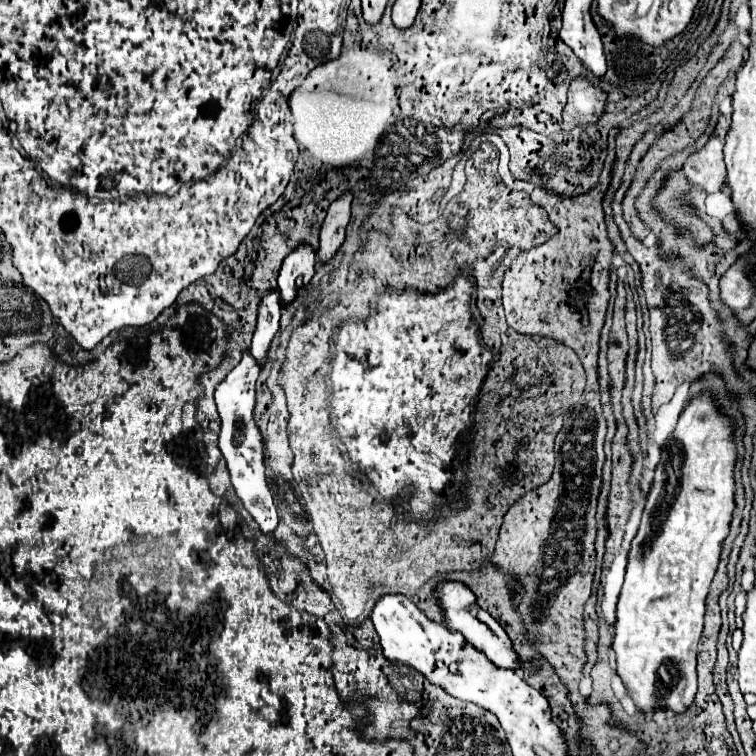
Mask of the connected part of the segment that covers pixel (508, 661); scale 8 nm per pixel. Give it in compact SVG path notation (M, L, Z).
M444 580L444 582L436 584L432 594L438 600L438 606L440 606L440 612L442 612L442 622L446 624L446 628L450 632L460 632L464 636L466 644L470 644L478 652L482 652L496 668L506 668L506 670L518 670L520 668L518 654L514 652L512 642L506 636L504 628L486 610L482 610L476 604L476 596L472 594L472 590L466 584L454 582L454 580Z

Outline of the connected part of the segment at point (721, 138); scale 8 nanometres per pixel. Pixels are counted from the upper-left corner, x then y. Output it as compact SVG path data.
M720 116L716 130L710 136L710 142L696 154L688 156L684 164L684 174L690 180L690 184L702 184L708 194L720 192L728 182L722 152L728 130L730 130L730 116Z

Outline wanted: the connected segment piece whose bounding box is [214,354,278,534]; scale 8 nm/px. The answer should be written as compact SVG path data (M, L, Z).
M250 354L242 356L242 362L222 380L216 388L216 406L220 414L220 452L226 460L226 466L230 470L230 480L232 486L236 488L238 498L242 500L244 508L254 516L254 520L260 524L264 534L272 534L276 524L278 524L278 512L272 500L272 492L266 486L266 476L264 476L264 452L262 452L262 436L260 430L256 428L256 422L252 420L252 410L254 410L254 384L258 380L260 368L254 364Z

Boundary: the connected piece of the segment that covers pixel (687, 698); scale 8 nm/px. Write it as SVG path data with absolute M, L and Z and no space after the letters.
M704 390L684 408L670 440L662 446L662 458L654 470L654 482L646 496L648 502L642 522L628 554L626 580L618 598L616 634L612 642L618 662L616 672L640 712L650 708L672 708L674 712L682 712L694 700L696 654L704 622L704 600L716 574L716 566L720 564L722 544L730 532L732 512L736 508L734 468L738 450L734 434L734 418L720 408L712 390Z

